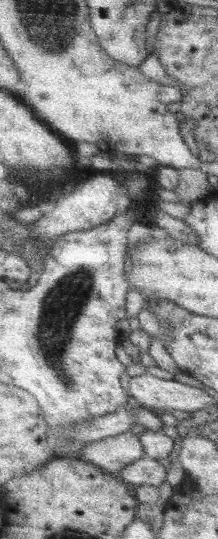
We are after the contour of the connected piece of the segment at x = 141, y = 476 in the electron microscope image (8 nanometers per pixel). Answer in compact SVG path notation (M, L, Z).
M145 457L139 462L124 467L122 479L136 487L155 485L159 487L168 482L169 470L157 458Z

